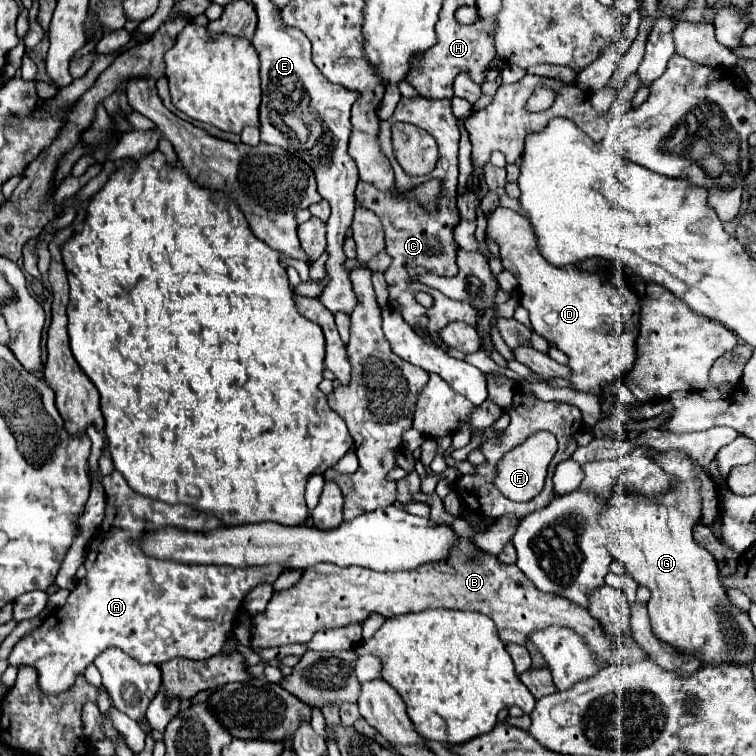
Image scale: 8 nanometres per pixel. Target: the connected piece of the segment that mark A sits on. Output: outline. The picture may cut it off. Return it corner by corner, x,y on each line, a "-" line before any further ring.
118,471
102,477
102,483
108,507
100,533
90,543
84,561
86,577
77,581
66,604
42,621
40,627
26,633
8,657
12,667
30,665
38,671
38,689
44,695
68,691
76,677
108,647
120,647
136,661
156,665
174,657
208,659
220,653
226,643
224,635
230,631
244,595
258,583
274,583
286,569
286,565
248,569
180,565
148,557
134,543
144,529
172,525
190,531
210,531
220,527
220,523
188,505
166,505
134,493

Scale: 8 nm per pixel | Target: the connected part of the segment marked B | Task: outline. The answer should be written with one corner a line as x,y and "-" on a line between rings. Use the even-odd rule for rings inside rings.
464,537
460,539
460,545
452,551
452,555
448,559
424,563
412,571
398,571
398,573
384,571
384,573
380,573
380,571
370,571
366,567
334,567
334,565
314,565
314,567
306,569
296,585
292,585
290,589
276,591
272,595
272,599
268,601
266,609
262,613
252,615
250,647
252,649
266,649
266,647
278,647
278,645
290,645
290,643
308,643
320,627
342,627
342,625
348,625
352,621
364,621
372,611
378,611
384,617
394,617
394,615
418,613
418,611
426,611
426,609
466,609
466,611
476,611
476,613
488,615
496,623
498,635
504,643
520,643
520,645
528,647
528,651
532,653
532,659
534,659
532,667
546,667
546,663
544,663
542,655
530,645
528,635
532,631
544,629
548,625
572,627
574,631
578,631
586,639
588,647
606,663
628,665
628,663
642,661
646,657
646,653
638,645
630,647
628,643
624,643
620,647
614,647
610,643
608,635
604,633
602,625
586,609
558,597
558,595
538,591
536,587
530,585
530,581
522,575
522,571
518,571
516,565
500,563
496,557
478,551
470,543
470,539
464,539

